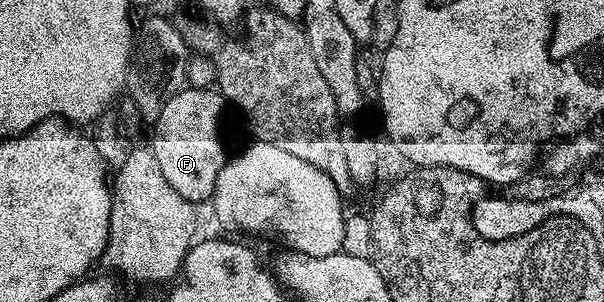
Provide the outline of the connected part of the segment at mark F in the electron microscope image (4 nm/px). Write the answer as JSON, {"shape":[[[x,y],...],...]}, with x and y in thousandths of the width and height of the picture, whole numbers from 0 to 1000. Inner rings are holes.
{"shape":[[[303,291],[296,311],[285,318],[278,344],[272,344],[272,371],[252,411],[255,430],[255,474],[252,493],[258,517],[258,543],[265,543],[265,570],[272,570],[272,596],[305,649],[305,662],[333,675],[334,666],[353,659],[358,596],[368,553],[377,533],[377,507],[361,460],[361,374],[371,354],[371,328],[354,291]]]}

